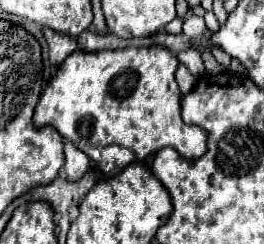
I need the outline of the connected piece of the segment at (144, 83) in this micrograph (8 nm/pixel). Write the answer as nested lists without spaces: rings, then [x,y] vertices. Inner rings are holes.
[[[153,45],[153,47],[141,47],[141,49],[115,49],[115,51],[95,51],[95,53],[87,53],[87,51],[73,51],[63,65],[59,67],[57,75],[51,79],[51,83],[47,85],[47,89],[41,95],[41,101],[35,107],[35,115],[33,121],[37,127],[41,125],[51,125],[55,127],[63,137],[67,137],[69,141],[73,141],[81,151],[85,151],[89,155],[89,159],[97,165],[97,169],[101,169],[105,175],[117,175],[121,169],[125,169],[129,163],[133,161],[143,161],[147,155],[163,149],[163,147],[173,147],[177,153],[181,153],[185,159],[197,159],[203,157],[203,153],[207,151],[207,131],[197,127],[197,125],[185,125],[181,119],[181,91],[179,85],[175,81],[175,71],[179,67],[179,59],[175,53],[171,53],[167,47],[161,45]]]

